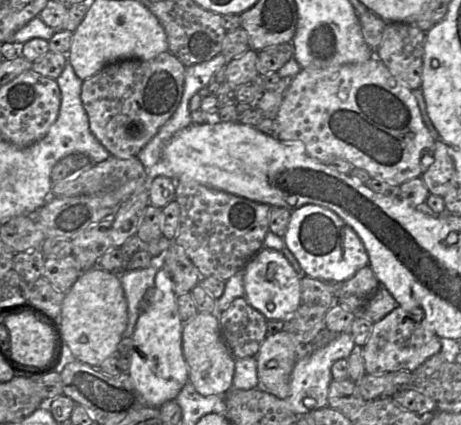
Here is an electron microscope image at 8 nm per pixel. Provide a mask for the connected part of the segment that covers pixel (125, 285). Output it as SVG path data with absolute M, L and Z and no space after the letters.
M153 257L153 264L150 267L138 270L120 270L118 272L111 272L111 273L119 273L120 283L124 291L125 299L127 302L127 313L128 313L128 320L127 320L127 327L123 333L123 337L131 337L134 328L139 316L139 303L142 299L146 290L150 287L154 286L154 280L157 271L161 268L160 262L155 260Z

